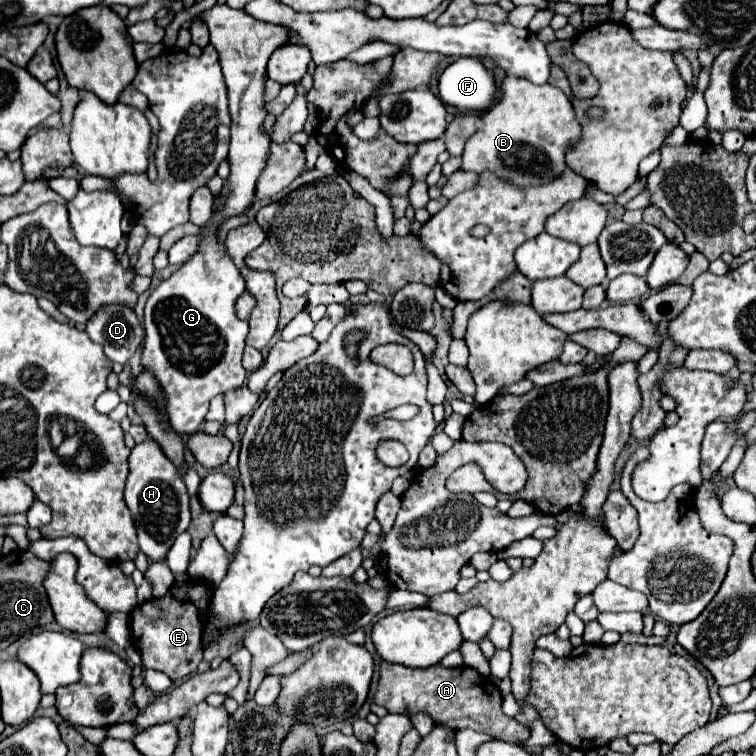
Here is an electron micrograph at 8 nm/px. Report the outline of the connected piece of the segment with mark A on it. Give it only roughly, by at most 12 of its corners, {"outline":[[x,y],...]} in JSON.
{"outline":[[382,661],[374,703],[508,743],[530,731],[466,665]]}

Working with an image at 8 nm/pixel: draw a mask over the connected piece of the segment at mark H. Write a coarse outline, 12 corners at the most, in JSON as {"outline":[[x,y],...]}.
{"outline":[[152,439],[130,453],[124,501],[140,551],[164,559],[190,525],[180,471]]}

